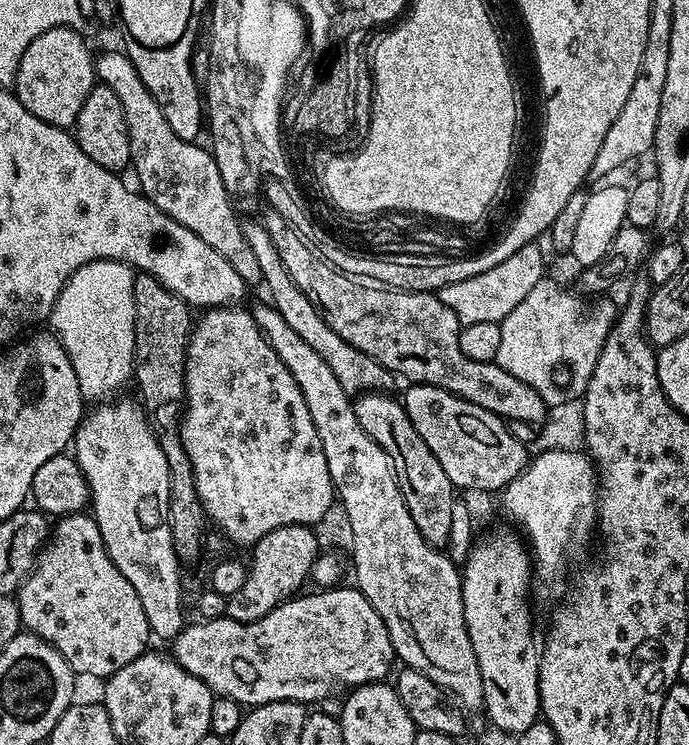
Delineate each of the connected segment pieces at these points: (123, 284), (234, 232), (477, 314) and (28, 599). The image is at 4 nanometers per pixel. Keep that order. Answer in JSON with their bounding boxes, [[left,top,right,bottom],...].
[[50,260,134,402],[93,49,263,287],[436,241,544,326],[15,511,150,677]]

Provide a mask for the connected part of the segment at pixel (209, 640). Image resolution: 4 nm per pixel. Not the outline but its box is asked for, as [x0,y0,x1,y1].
[170,586,394,706]

